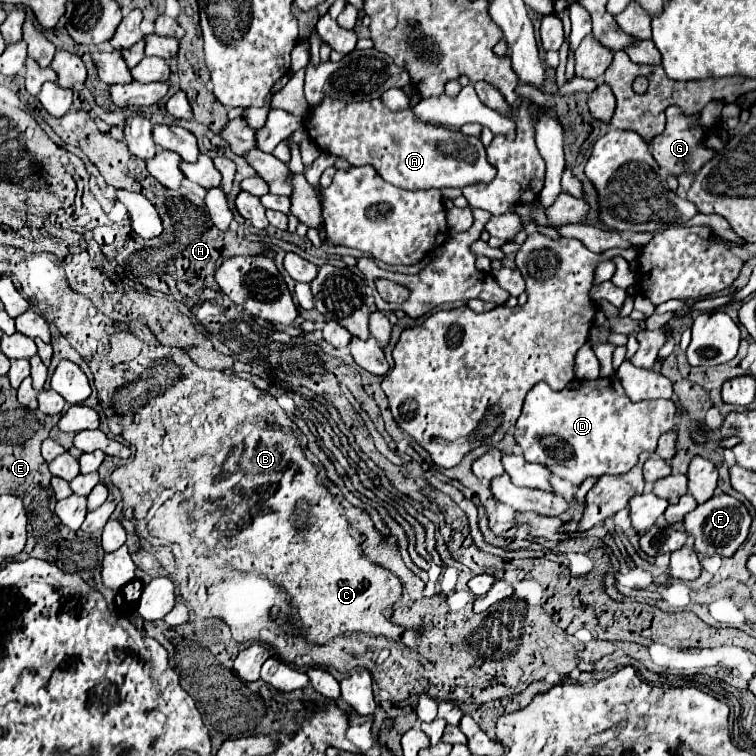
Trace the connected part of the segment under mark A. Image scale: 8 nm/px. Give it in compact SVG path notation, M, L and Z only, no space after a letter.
M325 97L309 111L305 129L321 151L343 157L355 167L371 165L385 181L401 189L461 189L495 177L495 167L487 163L485 147L479 137L423 123L415 117L411 107L391 111L381 99L347 103Z

